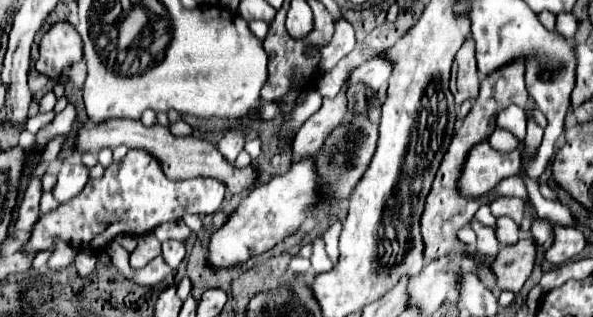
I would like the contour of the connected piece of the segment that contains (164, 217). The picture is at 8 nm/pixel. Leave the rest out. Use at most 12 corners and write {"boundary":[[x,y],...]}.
{"boundary":[[128,150],[40,214],[26,254],[104,250],[220,208],[216,178],[168,180]]}

